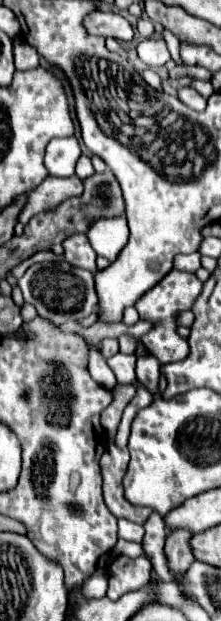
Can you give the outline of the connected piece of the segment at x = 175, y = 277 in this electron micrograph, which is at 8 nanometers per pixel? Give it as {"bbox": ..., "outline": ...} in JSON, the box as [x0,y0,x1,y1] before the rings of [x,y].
{"bbox":[136,268,204,364],"outline":[[[174,268],[174,270],[170,270],[170,274],[166,274],[166,278],[162,278],[162,282],[158,282],[158,286],[154,286],[154,290],[148,290],[136,302],[136,310],[140,312],[140,318],[154,322],[154,328],[148,334],[144,334],[144,346],[148,348],[150,354],[158,356],[160,364],[178,362],[178,360],[186,358],[188,342],[178,336],[178,332],[176,332],[176,318],[174,316],[176,316],[176,312],[190,310],[194,306],[196,298],[202,292],[202,286],[204,286],[204,282],[200,282],[200,278],[196,274],[178,272]]]}

